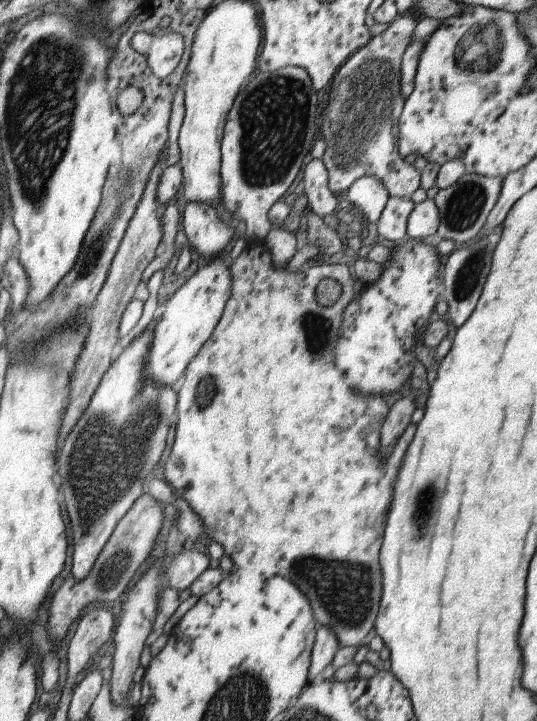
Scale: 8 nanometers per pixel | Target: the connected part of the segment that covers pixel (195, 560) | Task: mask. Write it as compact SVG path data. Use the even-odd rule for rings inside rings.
M190 549L183 550L173 556L170 565L166 568L166 577L171 588L185 590L211 566L211 558L205 552Z

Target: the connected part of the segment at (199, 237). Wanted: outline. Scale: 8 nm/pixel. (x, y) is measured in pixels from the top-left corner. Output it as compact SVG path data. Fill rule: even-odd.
M189 201L185 203L183 230L191 246L202 255L217 258L233 238L233 228L223 224L217 210L209 203Z

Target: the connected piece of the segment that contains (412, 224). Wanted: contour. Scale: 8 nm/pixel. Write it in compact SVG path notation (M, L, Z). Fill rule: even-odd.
M425 199L417 204L413 214L409 217L408 235L411 239L437 240L438 230L441 226L441 213L436 200Z

